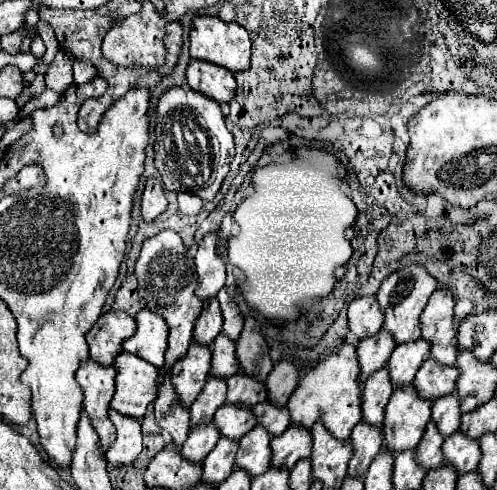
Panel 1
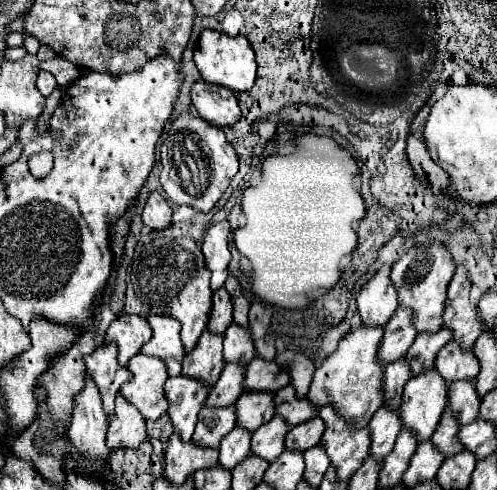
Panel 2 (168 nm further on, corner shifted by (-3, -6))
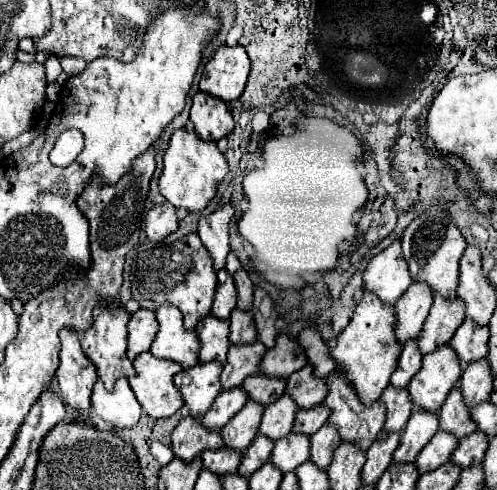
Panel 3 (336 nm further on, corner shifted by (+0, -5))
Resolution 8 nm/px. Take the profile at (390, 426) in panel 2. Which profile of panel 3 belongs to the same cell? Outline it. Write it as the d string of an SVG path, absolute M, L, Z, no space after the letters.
M388 386L384 392L382 392L382 398L380 398L384 404L386 404L386 426L384 430L388 432L400 432L404 430L410 414L412 414L412 400L410 400L410 394L406 388L396 388L396 386Z

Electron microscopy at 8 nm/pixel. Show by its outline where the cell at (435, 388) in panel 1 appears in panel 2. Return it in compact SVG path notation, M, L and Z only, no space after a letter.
M449 341L435 359L435 371L447 381L461 381L461 379L475 379L479 373L479 363L475 363L475 355L467 351L463 355L459 347L455 347L455 341Z

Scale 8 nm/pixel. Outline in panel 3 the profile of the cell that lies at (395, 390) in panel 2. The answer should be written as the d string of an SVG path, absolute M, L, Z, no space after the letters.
M410 338L408 342L404 342L400 360L398 360L398 368L390 378L390 384L396 388L406 388L412 380L412 376L420 370L422 366L422 352L418 348L418 338Z

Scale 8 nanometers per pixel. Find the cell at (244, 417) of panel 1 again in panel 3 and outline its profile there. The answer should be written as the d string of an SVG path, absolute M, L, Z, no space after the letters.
M254 374L244 380L242 388L246 390L250 400L268 406L270 402L280 398L280 394L284 394L286 380L284 378L268 378L264 374Z

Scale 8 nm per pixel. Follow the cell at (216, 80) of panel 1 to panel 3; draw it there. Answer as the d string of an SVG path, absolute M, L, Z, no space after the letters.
M198 92L194 96L190 108L190 120L194 124L194 132L202 140L212 140L212 142L224 138L234 128L234 120L226 102L208 96L204 92Z

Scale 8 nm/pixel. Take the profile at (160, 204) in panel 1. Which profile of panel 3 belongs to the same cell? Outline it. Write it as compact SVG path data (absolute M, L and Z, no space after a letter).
M168 202L156 204L148 212L148 216L146 216L146 234L152 242L160 242L176 230L178 230L176 208L172 208Z

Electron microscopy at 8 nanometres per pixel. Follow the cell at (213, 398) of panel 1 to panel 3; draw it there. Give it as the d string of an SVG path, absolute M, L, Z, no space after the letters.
M256 340L244 346L230 346L228 362L222 372L222 390L242 386L244 378L260 372L260 360L268 348Z

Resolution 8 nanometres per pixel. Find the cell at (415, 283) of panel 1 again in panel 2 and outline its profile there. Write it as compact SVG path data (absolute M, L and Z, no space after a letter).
M427 241L413 245L395 265L391 271L391 283L399 295L399 307L409 307L415 311L413 327L417 333L435 333L439 331L439 319L443 315L443 303L447 295L447 285L455 273L455 263L451 261L449 253L443 249L439 241Z

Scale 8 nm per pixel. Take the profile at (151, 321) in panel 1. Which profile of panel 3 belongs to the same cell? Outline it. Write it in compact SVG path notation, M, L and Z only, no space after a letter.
M162 304L156 310L160 330L154 338L150 352L158 358L178 362L184 370L198 364L200 340L194 330L184 330L182 312L174 304Z

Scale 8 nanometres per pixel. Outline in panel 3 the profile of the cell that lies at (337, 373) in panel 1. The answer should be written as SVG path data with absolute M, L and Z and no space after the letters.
M366 290L354 310L354 316L350 318L348 326L340 332L338 342L332 348L332 358L338 362L338 368L344 372L344 376L352 382L354 390L358 392L364 404L372 404L380 398L382 390L390 384L392 372L396 370L402 344L394 334L394 326L396 326L394 306L384 304L380 298L376 298L374 292Z

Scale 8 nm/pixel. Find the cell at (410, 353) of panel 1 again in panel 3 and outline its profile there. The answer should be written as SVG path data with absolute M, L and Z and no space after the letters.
M434 294L434 304L430 308L430 314L424 322L418 340L422 354L428 354L438 346L448 344L448 340L454 336L462 320L464 320L464 300L460 298L446 300L440 294Z

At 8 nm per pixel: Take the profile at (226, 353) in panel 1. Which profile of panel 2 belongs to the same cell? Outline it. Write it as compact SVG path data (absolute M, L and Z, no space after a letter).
M229 325L229 329L223 333L223 361L247 367L253 357L255 357L255 347L251 343L249 331L243 327Z

